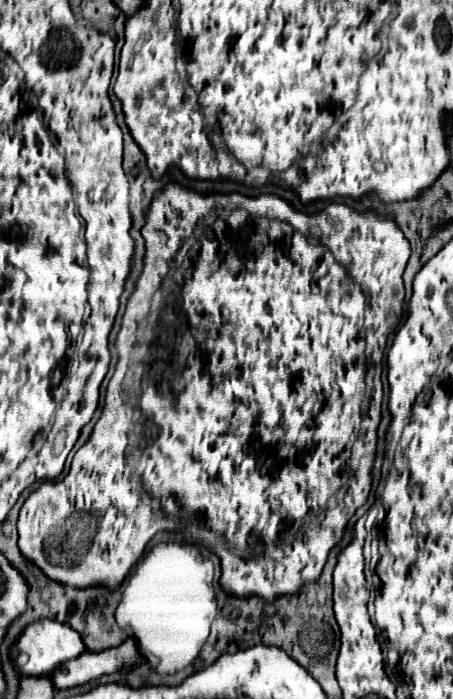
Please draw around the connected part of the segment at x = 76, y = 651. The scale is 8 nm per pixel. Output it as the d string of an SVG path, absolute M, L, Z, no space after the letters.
M56 620L32 622L24 628L24 632L20 634L20 638L16 642L16 650L26 652L30 656L28 662L22 666L22 676L48 676L56 666L84 654L86 652L84 646L86 644L82 642L82 636L74 628L70 628L68 624L60 624Z

